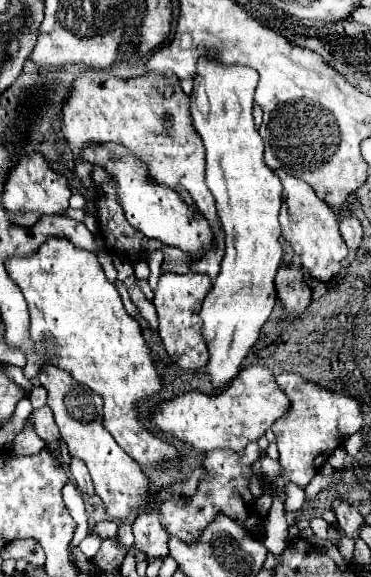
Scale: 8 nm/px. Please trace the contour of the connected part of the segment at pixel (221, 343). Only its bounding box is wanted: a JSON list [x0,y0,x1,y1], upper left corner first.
[190,58,282,388]

